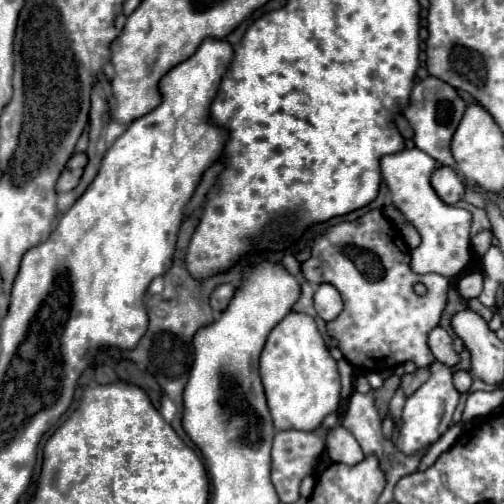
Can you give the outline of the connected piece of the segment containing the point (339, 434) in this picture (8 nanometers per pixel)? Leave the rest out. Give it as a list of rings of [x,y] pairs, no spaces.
[[[338,425],[336,429],[332,429],[332,433],[328,433],[326,449],[328,449],[328,455],[330,455],[330,459],[334,463],[356,465],[356,463],[360,463],[364,459],[362,447],[352,437],[352,433],[348,429],[344,429],[342,425]]]

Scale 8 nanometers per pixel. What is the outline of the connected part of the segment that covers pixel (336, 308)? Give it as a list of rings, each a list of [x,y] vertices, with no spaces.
[[[318,285],[316,293],[314,293],[314,303],[316,303],[316,313],[324,319],[324,321],[332,321],[340,315],[342,311],[342,297],[338,293],[338,289],[334,285]]]

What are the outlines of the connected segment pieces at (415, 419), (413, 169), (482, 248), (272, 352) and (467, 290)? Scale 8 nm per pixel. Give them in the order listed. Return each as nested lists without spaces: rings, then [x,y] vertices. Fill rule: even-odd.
[[[434,361],[428,369],[430,369],[428,381],[414,395],[406,399],[406,405],[400,417],[400,435],[398,435],[396,447],[400,453],[408,457],[430,447],[446,433],[446,429],[452,425],[452,415],[460,397],[460,393],[452,383],[452,371],[446,365],[440,365],[438,361]]]
[[[418,147],[406,149],[394,155],[386,155],[382,161],[382,177],[392,193],[394,207],[400,215],[418,229],[422,243],[412,249],[412,269],[416,273],[438,273],[446,279],[452,279],[464,271],[472,257],[470,257],[470,225],[472,213],[454,205],[444,203],[430,185],[430,177],[436,169],[436,161],[428,157]]]
[[[480,231],[472,237],[472,247],[480,257],[490,249],[490,245],[492,245],[492,231]]]
[[[288,313],[268,335],[260,355],[260,377],[276,431],[316,429],[326,415],[338,409],[340,375],[322,335],[310,315]]]
[[[478,271],[464,275],[464,277],[458,281],[458,291],[460,291],[462,297],[466,297],[466,299],[478,297],[478,295],[482,293],[482,275],[480,275]]]

